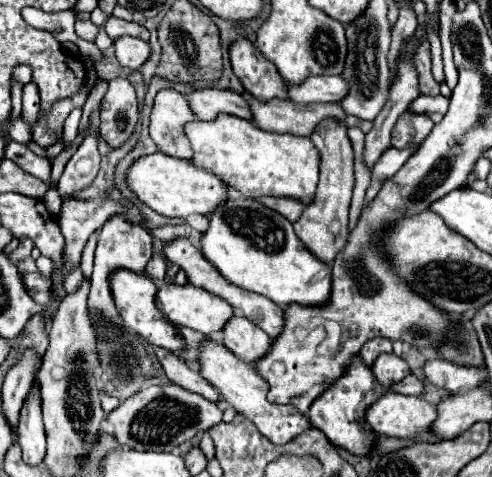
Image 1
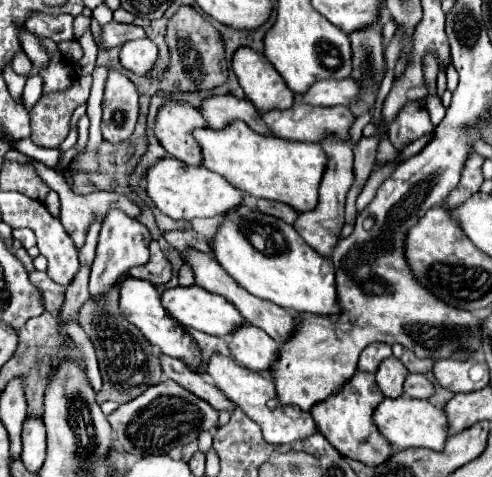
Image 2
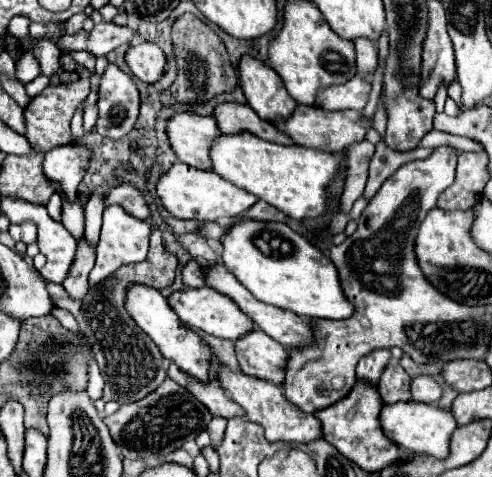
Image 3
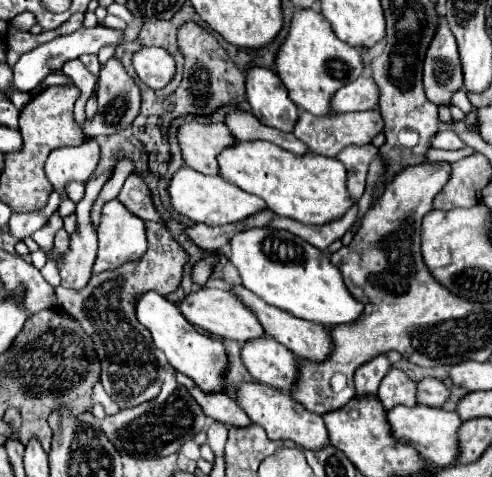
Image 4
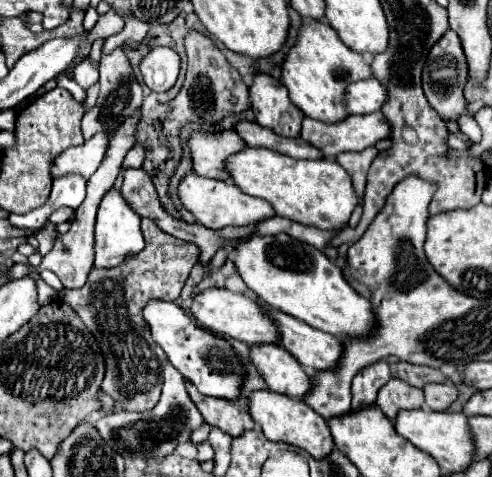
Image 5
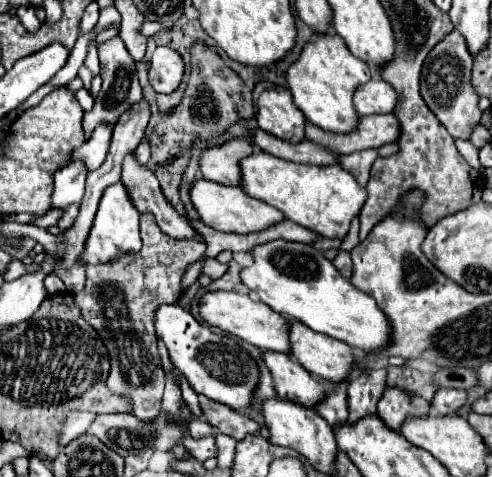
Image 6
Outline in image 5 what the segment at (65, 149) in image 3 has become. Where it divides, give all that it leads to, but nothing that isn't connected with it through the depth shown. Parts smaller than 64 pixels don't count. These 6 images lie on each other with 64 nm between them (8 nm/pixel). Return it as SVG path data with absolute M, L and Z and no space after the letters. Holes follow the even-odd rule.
M106 132L92 136L84 146L66 148L52 162L52 168L50 168L52 178L64 176L64 172L76 172L84 178L90 178L96 172L96 168L100 166L100 162L104 160L106 148L108 148L108 134Z

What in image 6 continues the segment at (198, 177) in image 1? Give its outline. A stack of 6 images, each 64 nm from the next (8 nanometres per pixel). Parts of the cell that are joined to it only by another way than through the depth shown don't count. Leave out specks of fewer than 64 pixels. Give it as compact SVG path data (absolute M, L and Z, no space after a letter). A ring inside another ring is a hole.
M206 178L194 180L190 186L190 200L200 216L200 222L206 226L220 230L220 232L236 232L236 234L248 234L256 230L264 230L280 220L284 220L284 214L270 204L250 198L240 186L222 186L216 182L210 182Z

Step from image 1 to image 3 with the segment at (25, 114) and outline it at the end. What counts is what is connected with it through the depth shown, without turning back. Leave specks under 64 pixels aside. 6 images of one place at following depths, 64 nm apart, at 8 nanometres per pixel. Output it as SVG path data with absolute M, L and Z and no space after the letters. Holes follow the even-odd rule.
M40 74L36 80L32 80L32 84L26 84L26 94L28 94L28 98L30 98L30 100L36 98L46 86L48 86L48 76Z

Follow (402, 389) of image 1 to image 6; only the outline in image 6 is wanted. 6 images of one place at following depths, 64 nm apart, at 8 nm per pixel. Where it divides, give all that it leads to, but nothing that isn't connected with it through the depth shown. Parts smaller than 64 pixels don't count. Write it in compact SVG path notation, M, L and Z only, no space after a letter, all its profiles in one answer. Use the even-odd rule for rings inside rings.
M440 388L436 390L430 408L434 414L452 414L456 412L462 404L466 402L466 392L464 390L454 390L454 388Z

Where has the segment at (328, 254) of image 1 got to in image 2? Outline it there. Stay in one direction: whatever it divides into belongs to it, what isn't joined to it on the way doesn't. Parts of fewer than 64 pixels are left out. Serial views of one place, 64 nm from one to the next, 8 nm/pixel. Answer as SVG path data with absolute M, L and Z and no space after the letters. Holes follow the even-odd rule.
M320 140L320 146L324 148L328 156L328 164L326 164L326 172L322 176L320 190L318 190L318 206L312 212L300 214L298 220L294 222L294 228L316 252L320 252L320 256L328 258L332 256L334 246L340 242L340 232L342 232L342 226L346 224L344 204L346 204L346 194L354 180L354 172L352 172L354 152L350 144L328 144L328 140Z

